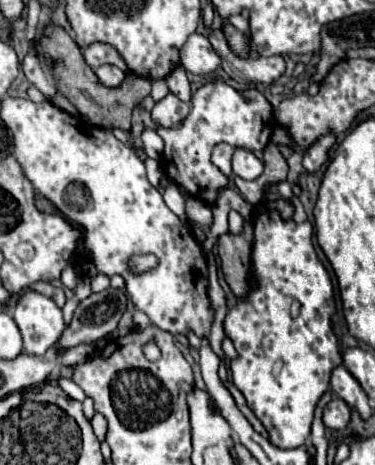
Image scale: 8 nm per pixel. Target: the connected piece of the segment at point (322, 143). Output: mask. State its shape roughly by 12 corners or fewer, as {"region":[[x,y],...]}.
{"region":[[327,134],[303,156],[303,168],[317,172],[327,162],[335,134]]}

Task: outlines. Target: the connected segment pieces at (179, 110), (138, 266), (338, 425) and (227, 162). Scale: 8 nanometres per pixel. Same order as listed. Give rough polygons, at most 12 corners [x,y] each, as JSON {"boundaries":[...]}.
{"boundaries":[[[169,92],[155,102],[151,116],[173,128],[189,114],[191,102]],[[153,254],[131,256],[133,274],[153,270],[159,260]],[[333,398],[323,410],[329,430],[343,430],[351,420],[351,408]],[[217,144],[213,164],[231,176],[231,156],[235,148]]]}

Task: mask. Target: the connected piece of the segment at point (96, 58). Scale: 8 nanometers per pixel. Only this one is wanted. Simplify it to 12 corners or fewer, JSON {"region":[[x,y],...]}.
{"region":[[93,42],[83,50],[91,68],[127,66],[111,44]]}

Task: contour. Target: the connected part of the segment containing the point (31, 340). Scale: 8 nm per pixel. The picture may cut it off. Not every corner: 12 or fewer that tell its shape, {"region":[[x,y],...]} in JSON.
{"region":[[23,292],[13,318],[27,354],[45,354],[65,328],[61,308]]}

